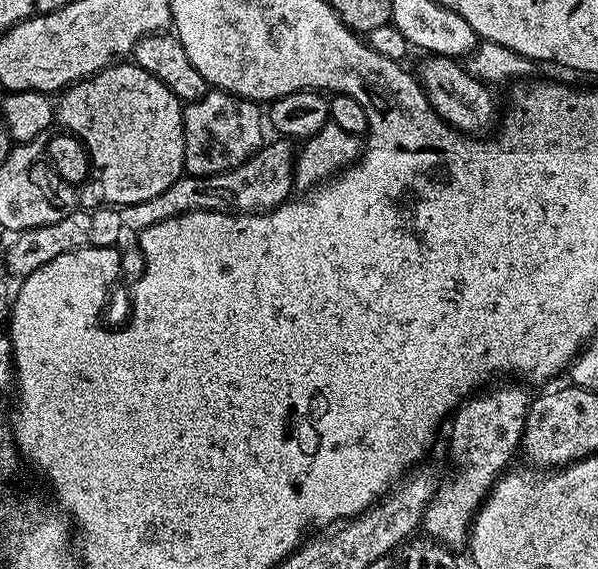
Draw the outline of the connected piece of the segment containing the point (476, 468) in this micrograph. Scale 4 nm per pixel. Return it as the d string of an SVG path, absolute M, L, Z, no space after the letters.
M491 385L481 392L465 399L461 406L453 413L452 423L454 431L450 434L450 458L454 461L455 474L450 479L443 481L438 490L434 493L434 498L428 504L428 508L422 517L421 529L429 537L437 538L443 546L451 548L465 547L470 536L470 523L474 521L475 514L482 506L482 501L490 495L499 477L506 473L510 462L514 458L514 453L519 453L524 436L524 424L528 416L528 408L532 401L532 394L522 386L498 386Z

